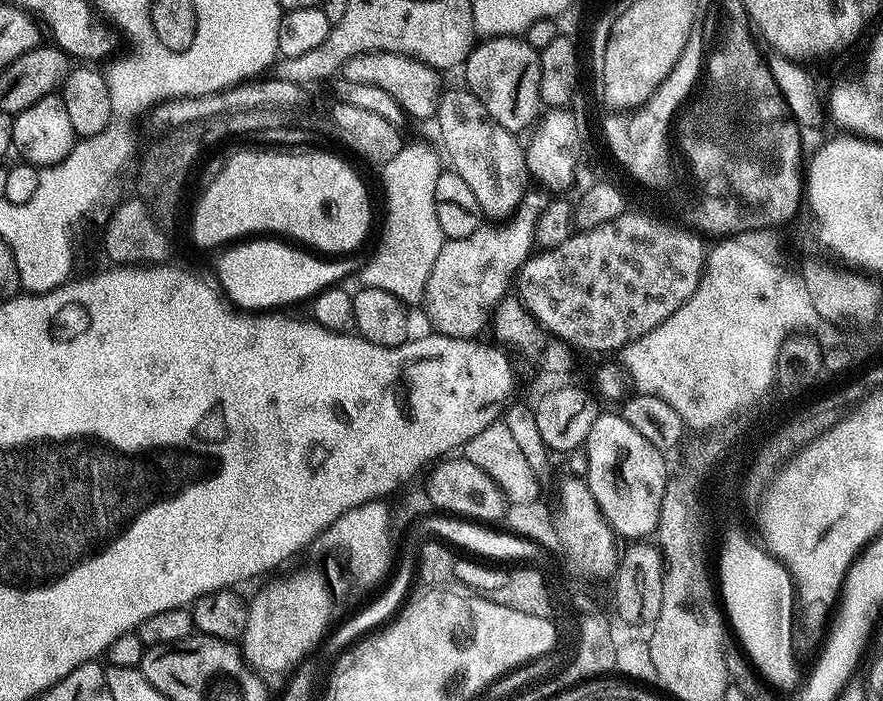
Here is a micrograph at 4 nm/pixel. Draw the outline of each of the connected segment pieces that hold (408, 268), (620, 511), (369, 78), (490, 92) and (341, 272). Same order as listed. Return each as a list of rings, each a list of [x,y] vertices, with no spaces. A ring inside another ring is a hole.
[[[409,143],[402,150],[398,150],[398,154],[390,158],[390,162],[382,165],[384,200],[388,203],[388,213],[384,216],[384,234],[376,252],[361,270],[359,283],[363,287],[383,288],[398,297],[406,306],[413,306],[412,304],[416,303],[419,305],[423,301],[430,272],[446,239],[442,234],[442,228],[438,226],[438,214],[434,202],[434,185],[438,183],[442,171],[441,157],[437,156],[416,144]]]
[[[612,412],[606,413],[605,416],[604,413],[597,415],[590,433],[592,434],[592,464],[600,460],[600,468],[604,468],[604,472],[592,472],[592,481],[588,483],[588,489],[600,503],[601,514],[617,537],[651,537],[656,531],[658,522],[657,515],[652,512],[652,504],[662,499],[660,484],[666,487],[670,476],[656,476],[656,484],[640,484],[640,488],[636,488],[636,476],[628,476],[628,456],[636,452],[636,444],[644,448],[646,438],[642,438],[638,430],[634,430],[634,426],[630,426],[630,422],[624,420],[623,415],[616,413],[615,416]],[[616,468],[624,468],[624,472],[616,472]]]
[[[363,52],[344,63],[342,76],[350,82],[366,82],[366,86],[378,86],[381,90],[386,90],[386,94],[390,94],[390,98],[398,102],[405,117],[411,119],[413,116],[416,120],[431,121],[440,105],[441,73],[409,56],[393,52]]]
[[[494,36],[481,39],[473,47],[468,59],[464,61],[463,72],[465,80],[463,83],[468,91],[476,95],[478,102],[482,102],[482,106],[486,106],[490,118],[494,118],[494,122],[498,122],[498,126],[520,134],[523,133],[523,128],[530,127],[529,129],[531,129],[537,123],[542,112],[540,103],[540,54],[537,49],[528,45],[527,39],[520,36]]]
[[[248,238],[225,247],[220,254],[216,276],[223,295],[235,307],[257,314],[265,310],[284,310],[287,304],[296,304],[299,300],[311,301],[325,288],[344,282],[352,268],[348,261],[351,259],[321,258],[280,238]]]

